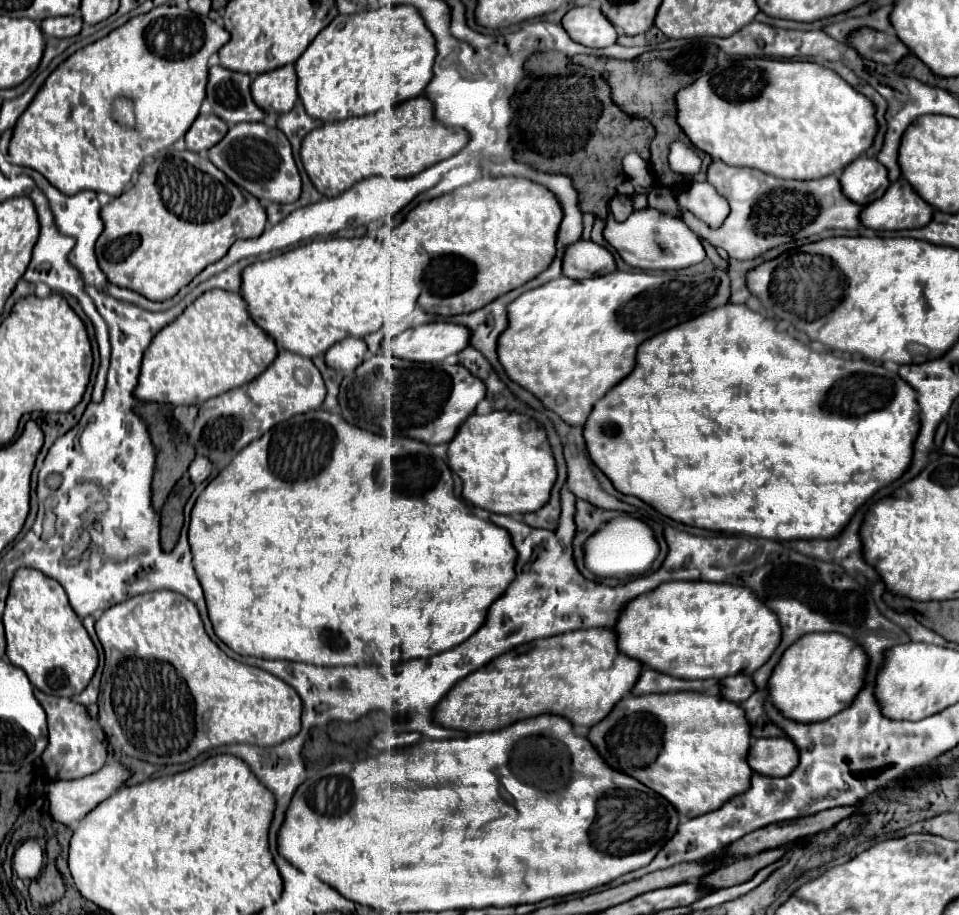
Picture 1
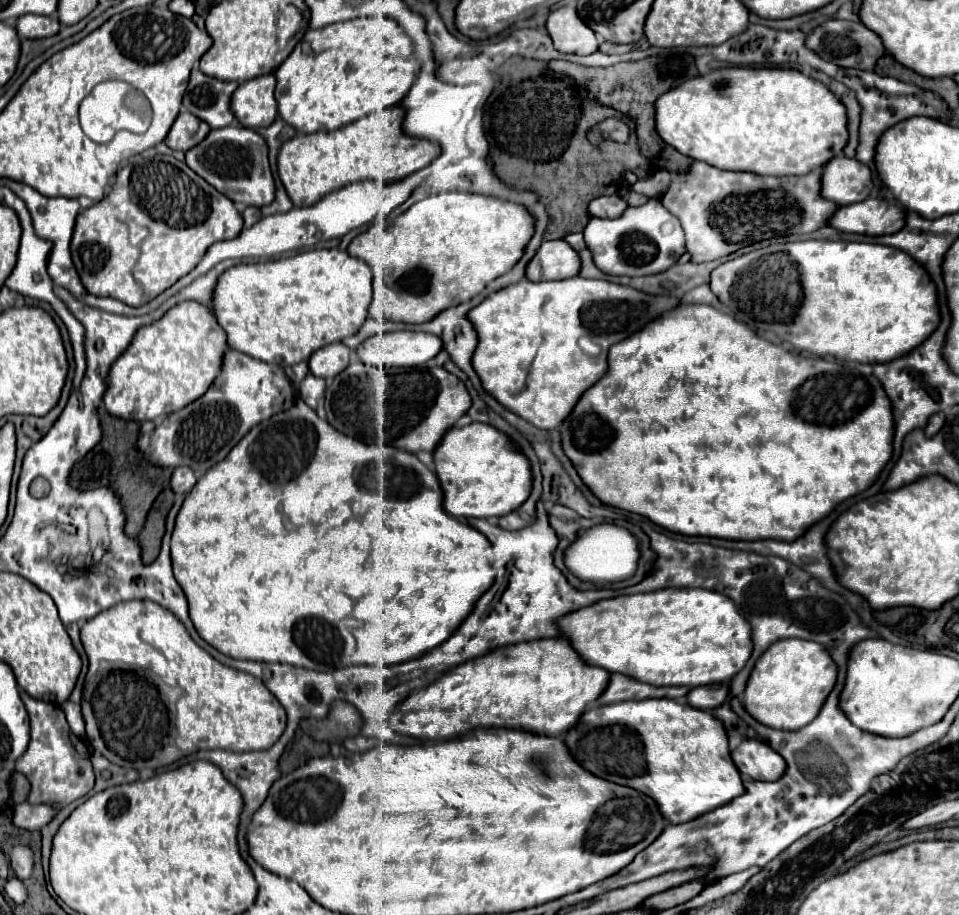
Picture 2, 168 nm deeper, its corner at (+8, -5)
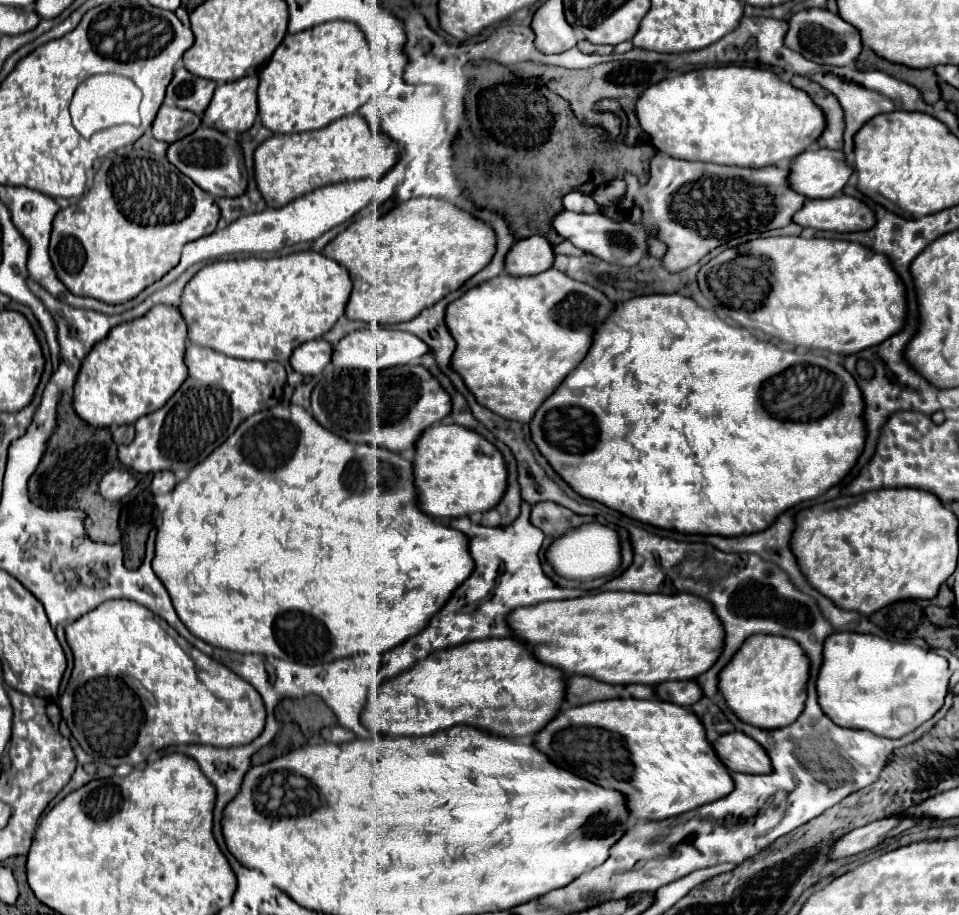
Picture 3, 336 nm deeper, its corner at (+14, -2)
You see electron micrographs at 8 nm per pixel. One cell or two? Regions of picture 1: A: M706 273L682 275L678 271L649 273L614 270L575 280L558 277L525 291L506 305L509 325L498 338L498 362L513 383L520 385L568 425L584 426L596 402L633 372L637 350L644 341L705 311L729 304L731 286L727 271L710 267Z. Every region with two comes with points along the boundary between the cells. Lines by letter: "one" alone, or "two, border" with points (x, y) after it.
A: one

